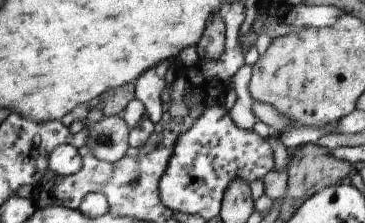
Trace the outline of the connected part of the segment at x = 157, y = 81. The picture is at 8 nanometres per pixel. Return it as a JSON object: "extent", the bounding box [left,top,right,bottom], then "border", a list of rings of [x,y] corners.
{"extent":[133,59,175,126],"border":[[[175,59],[157,64],[155,67],[144,71],[133,83],[133,98],[144,106],[144,116],[155,126],[163,115],[161,94],[165,91],[166,81],[164,74],[167,67],[175,63]]]}

